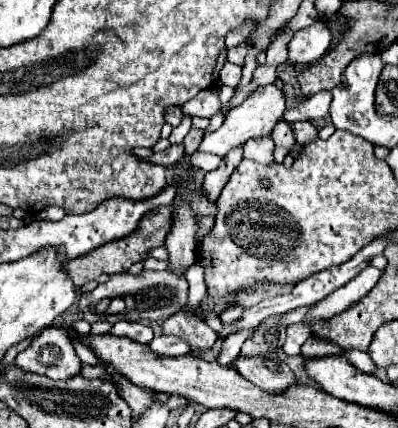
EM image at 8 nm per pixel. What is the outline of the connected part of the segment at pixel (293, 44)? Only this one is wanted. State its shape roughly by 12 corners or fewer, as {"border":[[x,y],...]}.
{"border":[[324,20],[298,30],[288,44],[292,66],[316,64],[332,44]]}

